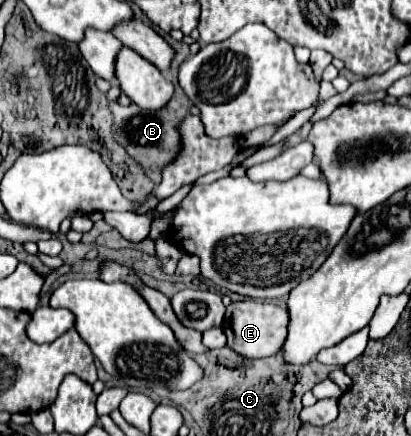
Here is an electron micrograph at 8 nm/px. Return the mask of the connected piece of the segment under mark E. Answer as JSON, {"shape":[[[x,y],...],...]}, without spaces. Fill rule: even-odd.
{"shape":[[[237,301],[227,307],[227,317],[223,321],[223,331],[227,335],[227,347],[245,359],[271,357],[281,351],[287,337],[287,309],[275,303],[261,301]]]}

